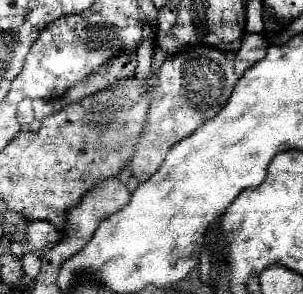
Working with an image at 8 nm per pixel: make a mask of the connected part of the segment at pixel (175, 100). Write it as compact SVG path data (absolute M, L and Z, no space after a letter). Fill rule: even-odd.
M245 33L243 45L237 53L221 53L213 47L191 47L171 59L167 59L159 69L159 85L153 91L153 101L149 107L149 123L131 159L133 177L143 183L147 181L163 163L167 151L187 135L191 135L207 119L213 119L221 107L231 97L235 83L241 79L243 71L263 59L269 43L265 35Z

